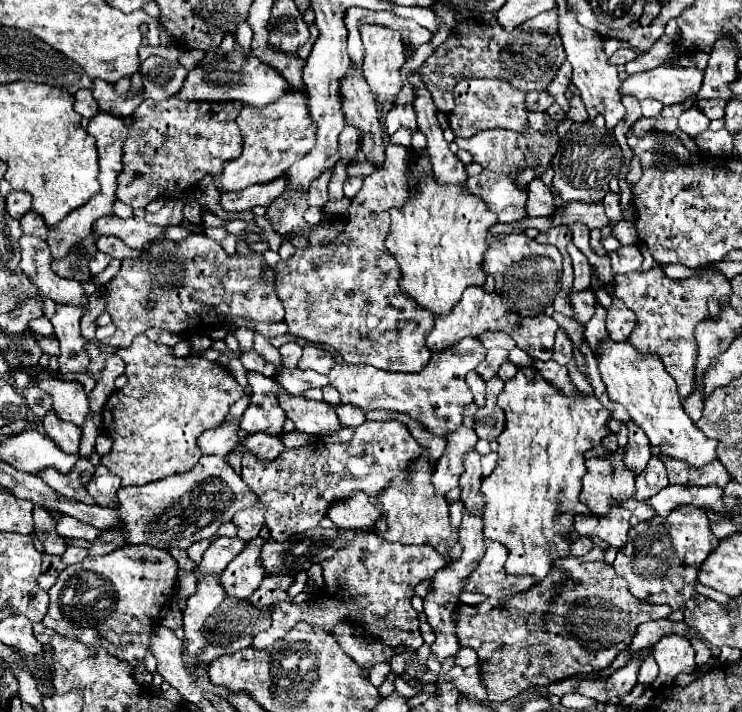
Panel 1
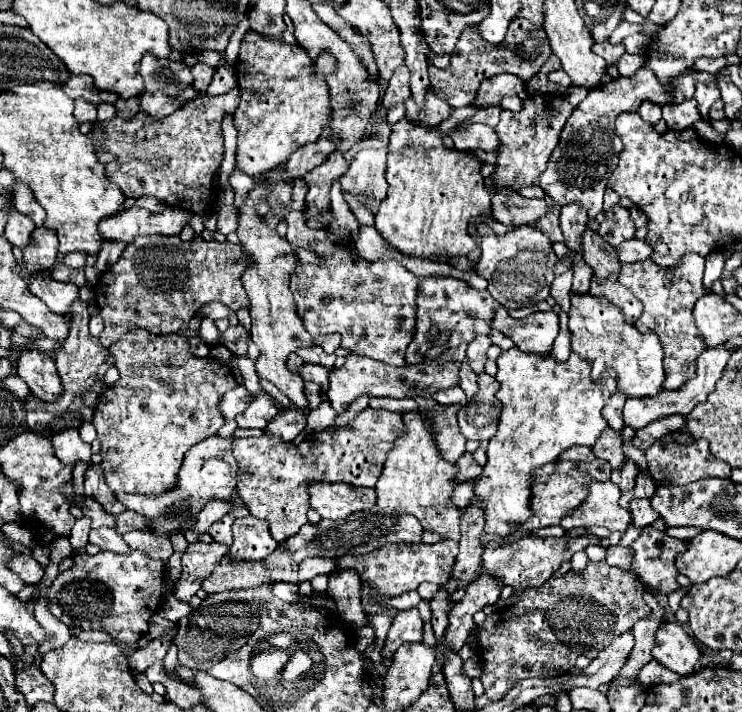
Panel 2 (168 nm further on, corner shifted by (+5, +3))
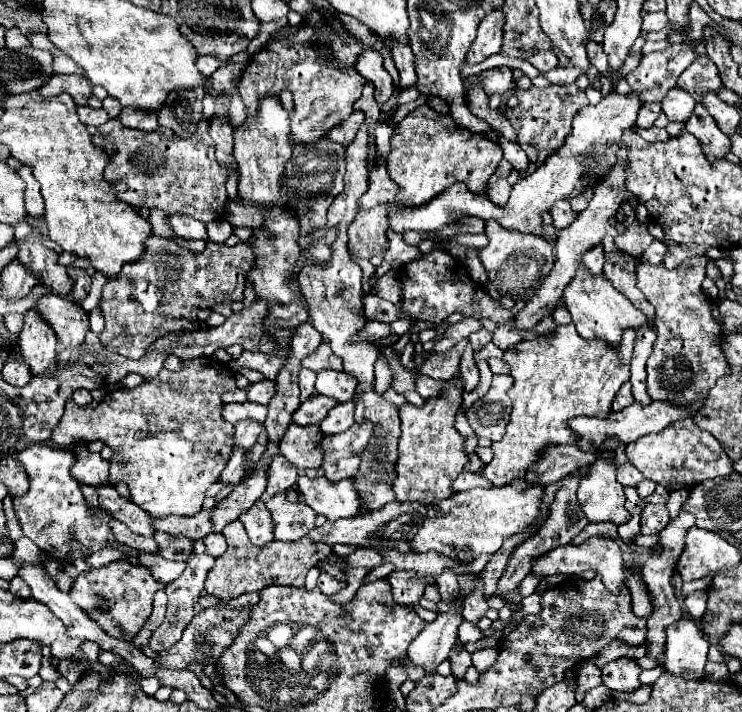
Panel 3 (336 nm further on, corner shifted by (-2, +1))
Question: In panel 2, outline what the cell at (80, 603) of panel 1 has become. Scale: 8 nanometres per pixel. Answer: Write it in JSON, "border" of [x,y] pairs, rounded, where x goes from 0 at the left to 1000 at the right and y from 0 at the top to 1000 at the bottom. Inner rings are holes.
{"border":[[[135,774],[132,779],[100,779],[100,796],[81,805],[65,827],[67,861],[92,881],[113,886],[140,886],[156,900],[186,912],[186,897],[199,889],[199,872],[213,858],[221,822],[221,791],[202,785],[191,774],[159,779]]]}

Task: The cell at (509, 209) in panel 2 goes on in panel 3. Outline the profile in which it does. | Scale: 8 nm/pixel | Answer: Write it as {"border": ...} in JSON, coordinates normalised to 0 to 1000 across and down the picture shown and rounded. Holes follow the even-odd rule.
{"border":[[[664,246],[664,251],[659,251],[659,279],[664,285],[670,285],[673,291],[681,291],[683,279],[686,279],[686,263],[689,260],[681,249]]]}

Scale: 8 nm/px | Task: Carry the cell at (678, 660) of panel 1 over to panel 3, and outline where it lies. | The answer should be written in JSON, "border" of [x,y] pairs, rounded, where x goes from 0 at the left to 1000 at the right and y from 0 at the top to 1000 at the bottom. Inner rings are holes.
{"border":[[[918,869],[896,883],[899,903],[896,903],[896,923],[894,923],[894,937],[915,951],[923,954],[947,954],[950,948],[950,931],[953,931],[953,914],[956,914],[956,900],[950,897],[947,886],[934,869]]]}

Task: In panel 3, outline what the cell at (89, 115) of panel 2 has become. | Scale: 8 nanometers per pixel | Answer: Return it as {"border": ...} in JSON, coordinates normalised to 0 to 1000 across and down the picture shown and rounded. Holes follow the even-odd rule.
{"border":[[[106,150],[104,153],[104,159],[106,159],[106,167],[109,167],[109,173],[115,173],[115,176],[136,176],[136,173],[142,173],[144,167],[147,167],[147,162],[144,162],[144,156],[136,150],[136,153],[125,153],[125,150]]]}

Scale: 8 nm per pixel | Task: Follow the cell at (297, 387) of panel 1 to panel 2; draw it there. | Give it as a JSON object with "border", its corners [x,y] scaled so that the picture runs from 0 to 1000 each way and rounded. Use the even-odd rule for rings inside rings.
{"border":[[[410,513],[407,521],[404,521],[404,527],[407,527],[410,535],[423,535],[429,544],[434,544],[437,552],[442,549],[442,527],[445,527],[445,518],[439,518],[434,513]]]}

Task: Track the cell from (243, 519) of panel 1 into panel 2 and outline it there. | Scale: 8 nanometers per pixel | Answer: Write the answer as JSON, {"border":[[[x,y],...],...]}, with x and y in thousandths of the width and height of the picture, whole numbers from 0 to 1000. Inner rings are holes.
{"border":[[[302,723],[296,732],[291,732],[278,749],[286,754],[286,760],[294,760],[305,768],[310,768],[310,760],[313,760],[313,735],[315,735],[315,726],[310,723]]]}

